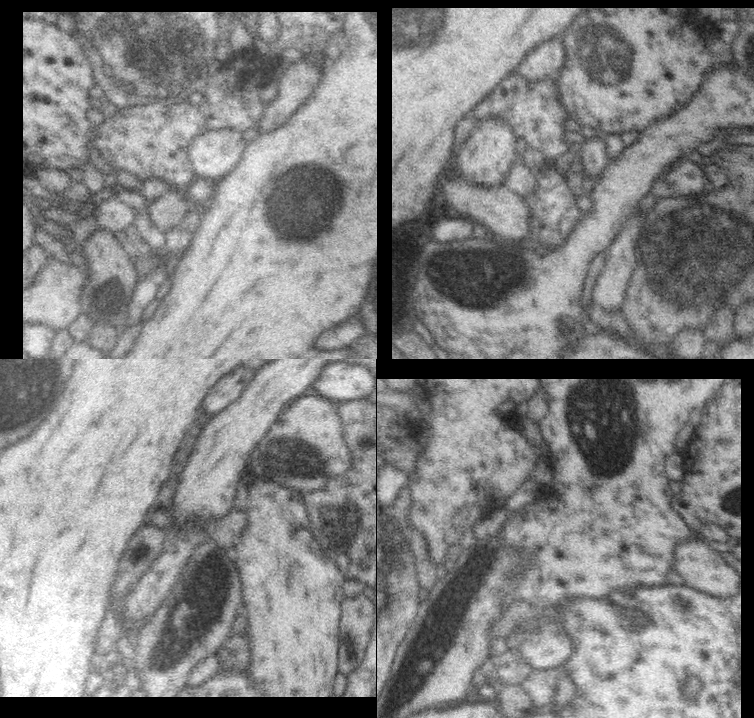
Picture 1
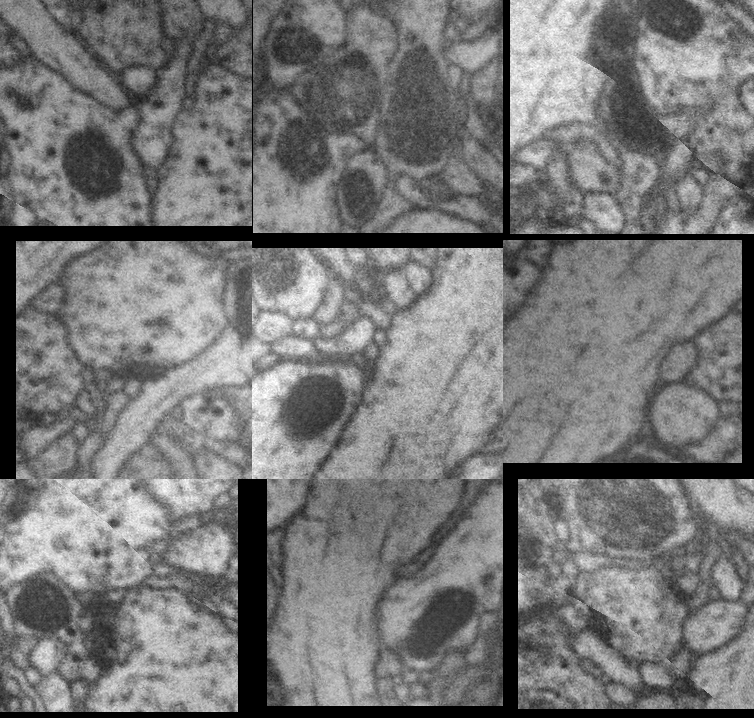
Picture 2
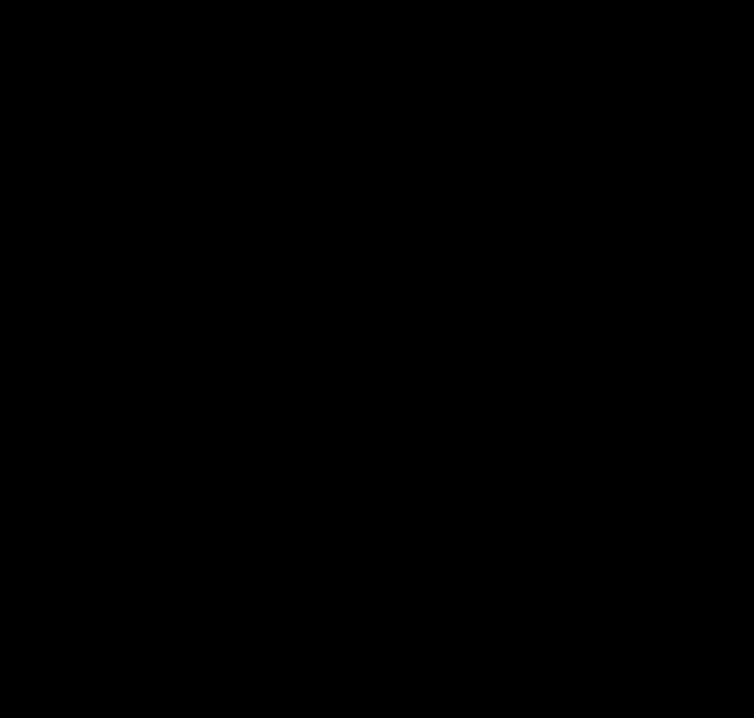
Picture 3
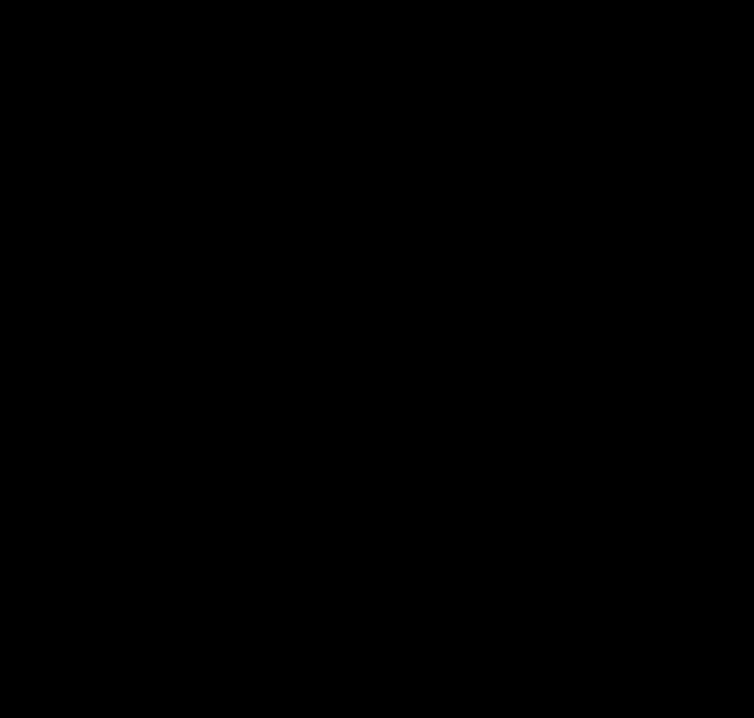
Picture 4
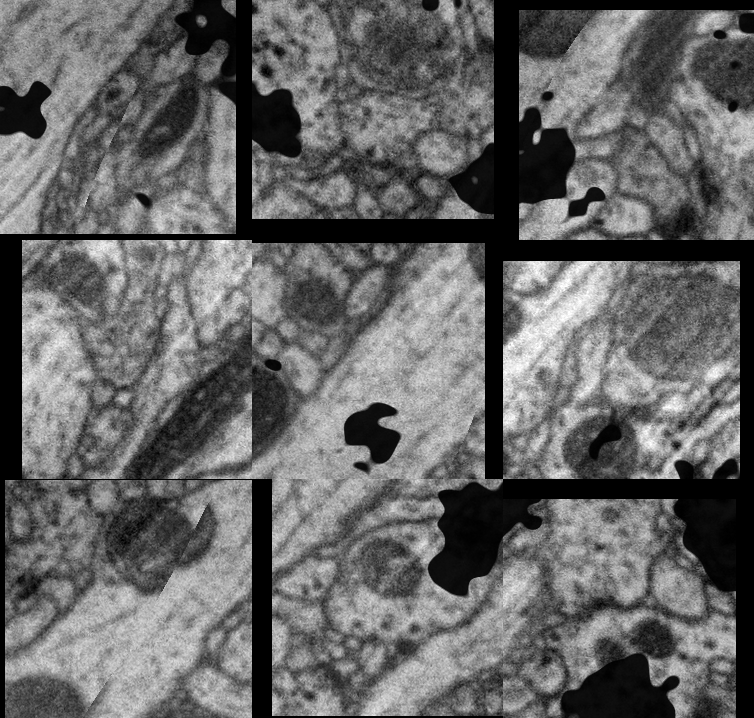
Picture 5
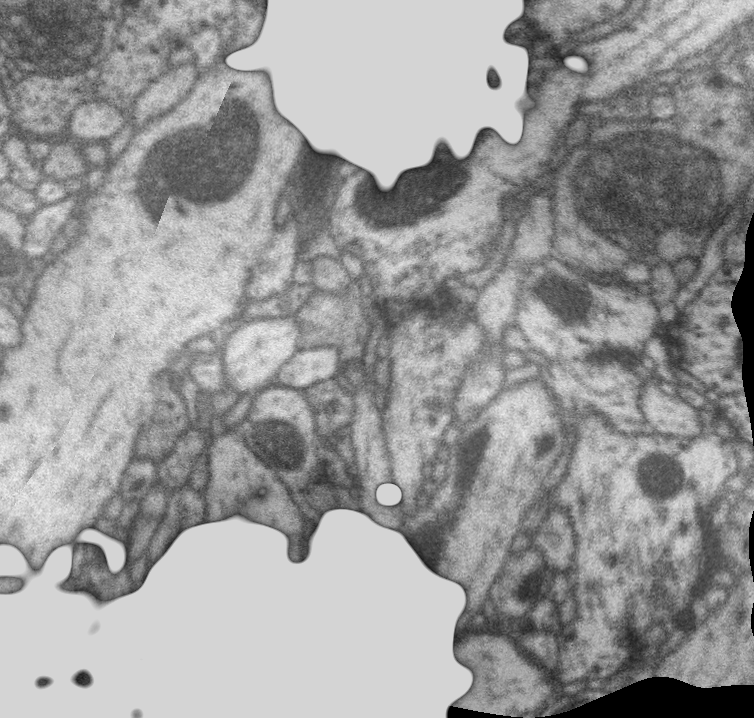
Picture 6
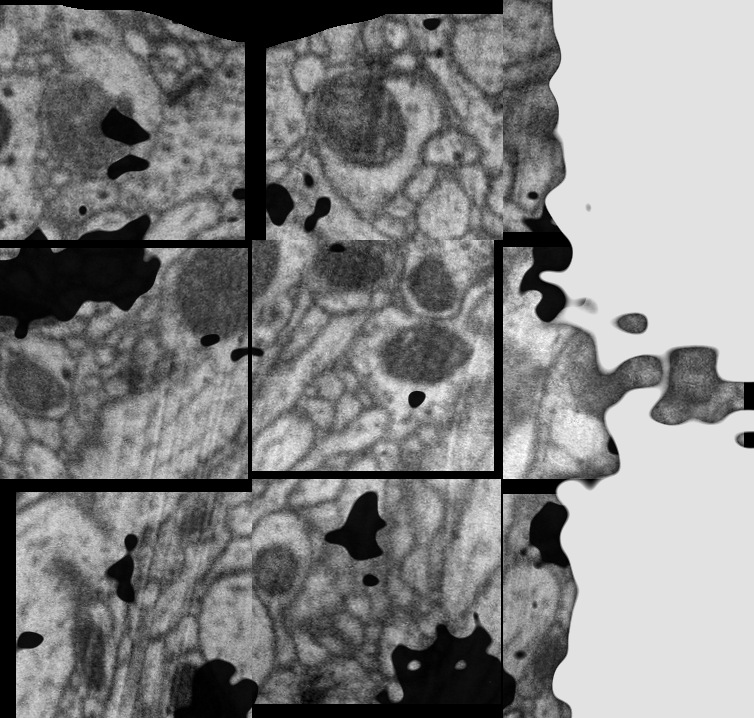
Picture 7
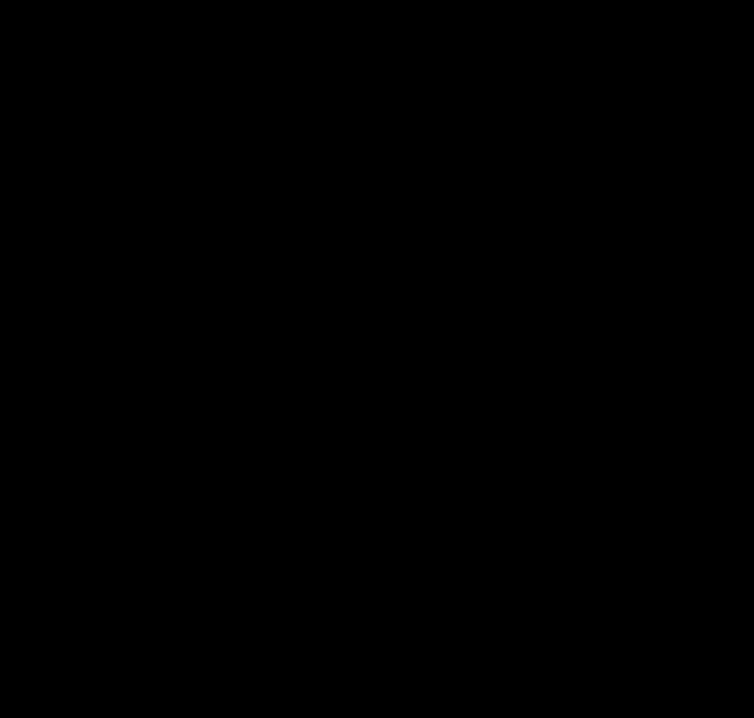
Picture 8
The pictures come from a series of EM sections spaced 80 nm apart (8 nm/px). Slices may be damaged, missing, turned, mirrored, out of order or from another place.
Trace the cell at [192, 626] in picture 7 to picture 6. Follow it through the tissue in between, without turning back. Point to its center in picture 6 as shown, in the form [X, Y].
[184, 514]

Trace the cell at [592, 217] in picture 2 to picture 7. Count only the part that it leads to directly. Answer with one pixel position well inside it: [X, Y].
[323, 484]

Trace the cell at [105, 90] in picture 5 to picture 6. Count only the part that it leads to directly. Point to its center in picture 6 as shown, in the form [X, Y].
[142, 473]

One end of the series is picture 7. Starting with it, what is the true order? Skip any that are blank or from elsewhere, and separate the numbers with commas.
7, 6, 5, 1, 2

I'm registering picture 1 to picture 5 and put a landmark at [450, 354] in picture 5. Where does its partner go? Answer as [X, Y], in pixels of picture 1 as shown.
[242, 318]

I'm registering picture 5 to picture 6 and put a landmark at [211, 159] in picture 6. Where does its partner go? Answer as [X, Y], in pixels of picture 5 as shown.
[550, 23]

